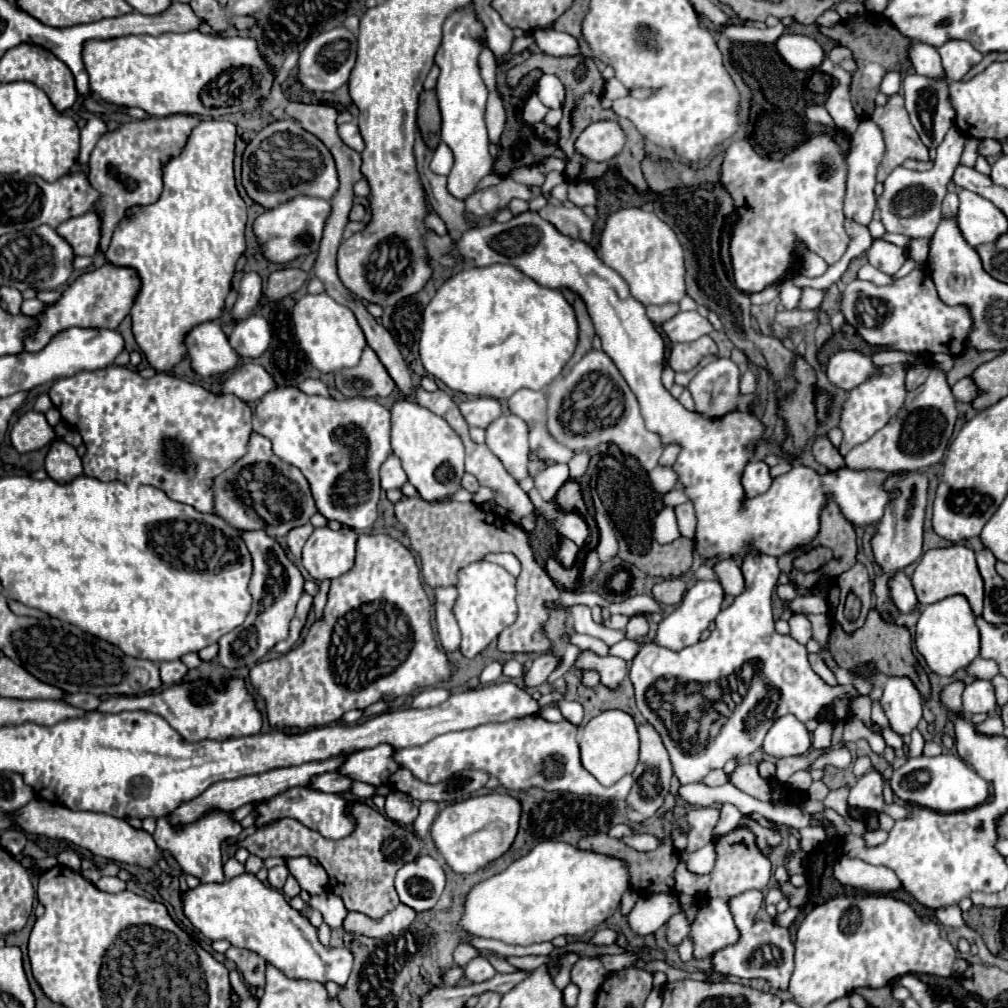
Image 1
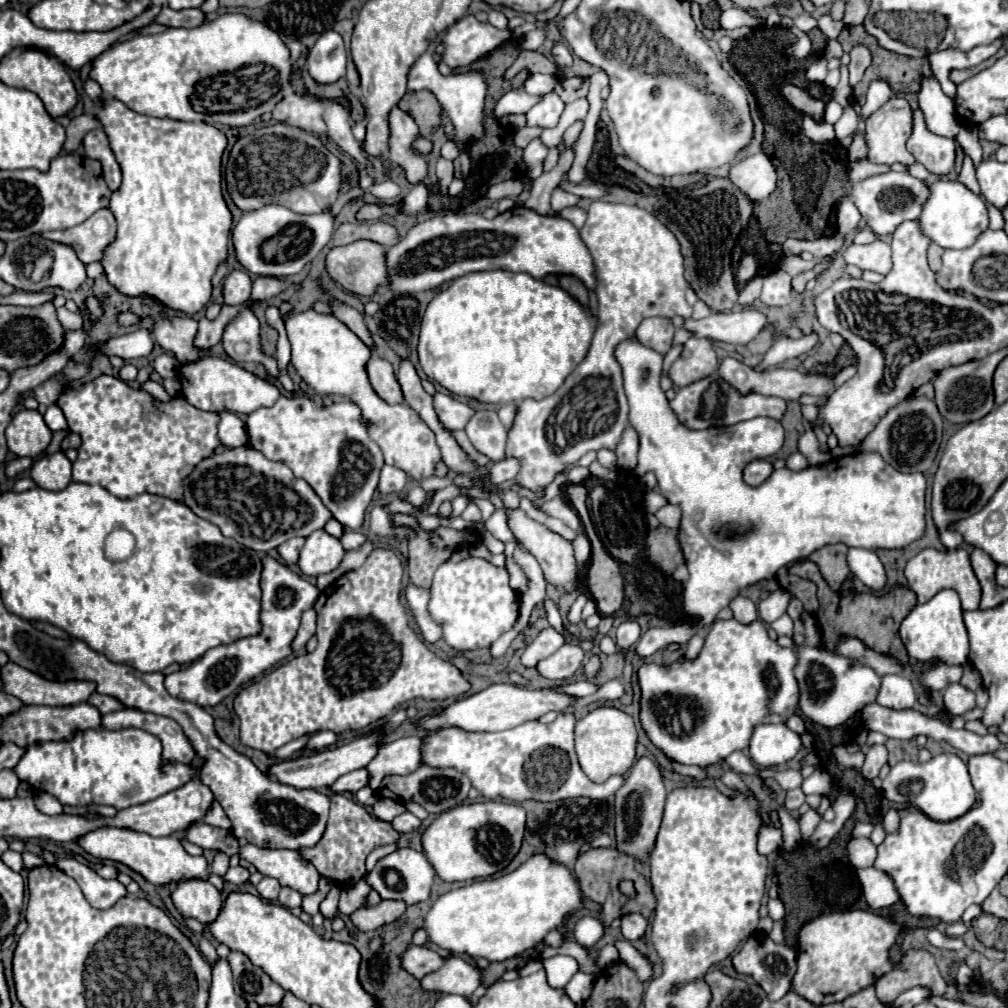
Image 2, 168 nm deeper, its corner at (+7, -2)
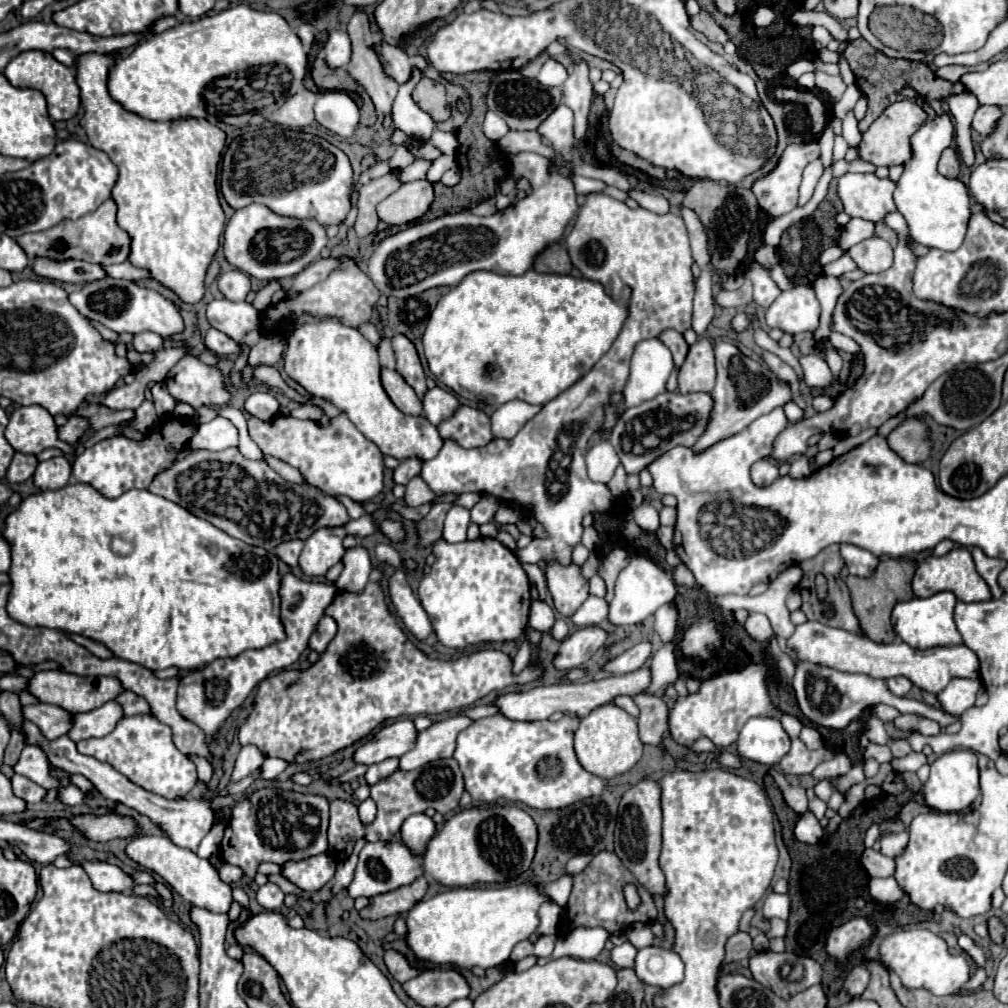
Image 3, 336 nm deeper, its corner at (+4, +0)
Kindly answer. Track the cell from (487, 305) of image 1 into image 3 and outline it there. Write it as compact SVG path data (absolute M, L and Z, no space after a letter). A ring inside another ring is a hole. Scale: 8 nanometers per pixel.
M477 270L439 298L423 334L425 358L435 378L463 398L491 406L511 400L543 404L579 380L611 348L627 318L627 298L627 288L621 300L613 300L597 282L575 276L539 274L535 270L509 276Z

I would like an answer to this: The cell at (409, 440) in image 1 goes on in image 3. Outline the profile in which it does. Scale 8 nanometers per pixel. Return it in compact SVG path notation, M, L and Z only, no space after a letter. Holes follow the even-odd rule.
M325 318L319 322L289 322L279 328L287 338L285 370L299 382L311 396L321 396L331 400L339 410L343 410L355 428L375 442L385 456L397 460L419 458L431 460L443 444L439 432L425 416L403 414L385 394L379 380L379 356L377 348L363 338L355 328L341 324L335 318Z

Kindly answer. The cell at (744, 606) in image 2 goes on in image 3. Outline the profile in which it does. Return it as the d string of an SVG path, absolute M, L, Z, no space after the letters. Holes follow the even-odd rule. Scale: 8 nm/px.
M749 612L743 628L749 632L751 638L759 640L759 642L767 642L771 636L773 636L773 630L771 630L771 624L767 620L765 614L755 614L755 612Z

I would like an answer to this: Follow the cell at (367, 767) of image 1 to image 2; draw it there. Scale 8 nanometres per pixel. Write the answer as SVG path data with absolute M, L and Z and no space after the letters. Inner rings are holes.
M420 736L400 738L388 744L382 744L378 756L366 766L370 772L369 787L378 790L380 782L388 774L410 774L422 766L422 744Z

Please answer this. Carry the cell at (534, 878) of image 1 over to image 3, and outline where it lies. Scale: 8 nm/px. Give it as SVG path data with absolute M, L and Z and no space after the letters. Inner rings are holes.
M521 882L521 884L515 884L515 886L501 886L501 888L451 888L451 890L445 890L445 892L439 892L437 896L429 898L429 900L421 900L417 902L409 912L407 912L407 944L411 946L411 950L415 952L415 956L423 962L433 962L437 966L455 966L455 968L473 968L473 966L479 966L479 968L493 968L493 966L499 966L503 962L503 958L509 960L511 956L511 950L517 942L521 940L527 940L533 932L537 932L537 926L539 926L539 908L547 902L547 894L543 892L541 884L537 882Z

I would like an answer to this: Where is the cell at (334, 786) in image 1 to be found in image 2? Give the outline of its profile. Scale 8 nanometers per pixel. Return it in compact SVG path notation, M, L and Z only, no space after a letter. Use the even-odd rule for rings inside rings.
M360 768L360 770L354 770L350 774L340 776L332 784L332 790L334 792L358 792L364 786L368 786L368 770L366 768Z

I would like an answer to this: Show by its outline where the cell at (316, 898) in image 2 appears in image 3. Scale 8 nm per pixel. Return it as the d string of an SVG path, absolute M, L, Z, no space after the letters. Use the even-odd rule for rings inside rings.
M393 840L391 842L367 842L359 854L355 878L349 884L347 892L351 898L359 898L359 896L373 898L377 894L385 894L385 892L393 892L401 886L409 886L423 874L425 872L423 872L423 864L421 864L421 854L413 852L403 842L393 842Z

